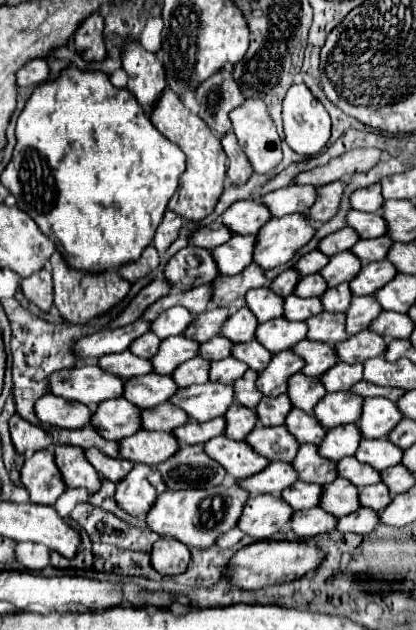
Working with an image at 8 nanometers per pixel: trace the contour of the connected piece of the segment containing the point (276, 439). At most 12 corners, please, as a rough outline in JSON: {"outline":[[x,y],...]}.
{"outline":[[256,425],[246,437],[270,461],[292,461],[298,441],[284,425]]}

